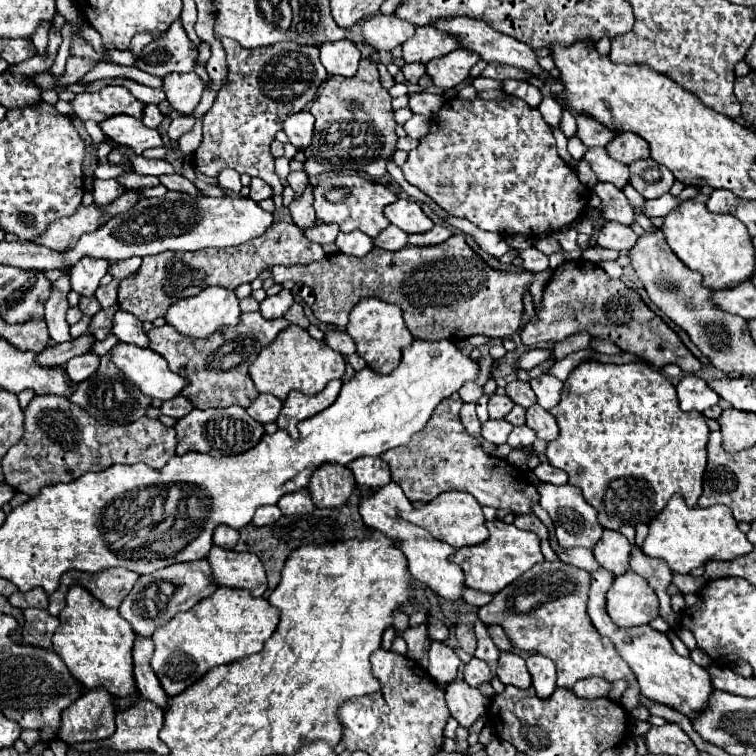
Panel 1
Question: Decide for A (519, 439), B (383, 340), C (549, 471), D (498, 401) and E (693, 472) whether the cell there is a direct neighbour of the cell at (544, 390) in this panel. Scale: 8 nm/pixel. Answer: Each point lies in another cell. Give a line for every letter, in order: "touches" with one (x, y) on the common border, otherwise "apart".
A: apart
B: apart
C: apart
D: apart
E: touches (559, 397)

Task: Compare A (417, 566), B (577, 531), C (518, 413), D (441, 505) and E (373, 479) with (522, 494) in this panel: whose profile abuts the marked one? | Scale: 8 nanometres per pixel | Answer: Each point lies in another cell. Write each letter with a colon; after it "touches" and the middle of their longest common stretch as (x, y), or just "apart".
A: touches (402, 490)
B: touches (538, 493)
C: apart
D: touches (458, 491)
E: touches (388, 467)

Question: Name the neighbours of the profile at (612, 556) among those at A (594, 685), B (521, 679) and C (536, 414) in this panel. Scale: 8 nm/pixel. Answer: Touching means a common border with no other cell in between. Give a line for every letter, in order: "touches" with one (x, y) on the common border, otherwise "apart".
A: apart
B: apart
C: apart

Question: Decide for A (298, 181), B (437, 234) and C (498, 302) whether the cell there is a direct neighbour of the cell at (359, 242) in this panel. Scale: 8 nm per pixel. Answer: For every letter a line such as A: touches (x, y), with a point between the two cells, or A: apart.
A: apart
B: apart
C: touches (358, 255)

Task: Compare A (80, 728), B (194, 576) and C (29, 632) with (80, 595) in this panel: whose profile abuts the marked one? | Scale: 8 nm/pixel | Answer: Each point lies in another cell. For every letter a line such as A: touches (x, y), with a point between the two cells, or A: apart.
A: touches (102, 687)
B: touches (127, 621)
C: touches (54, 631)

